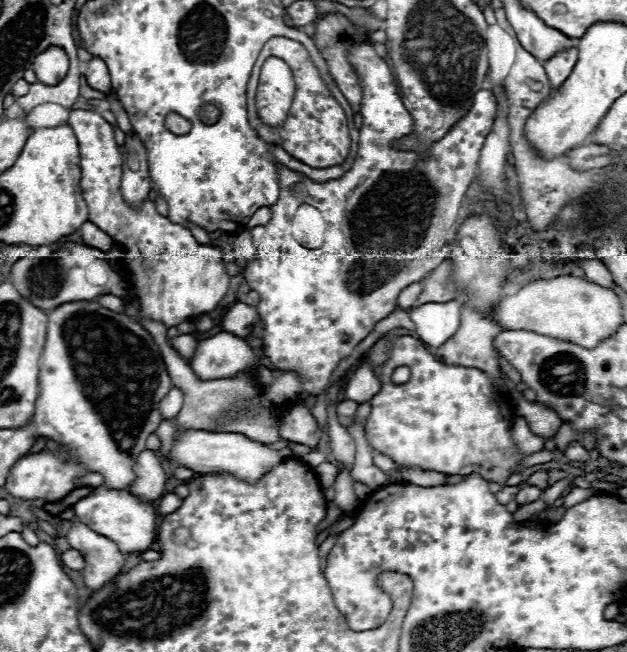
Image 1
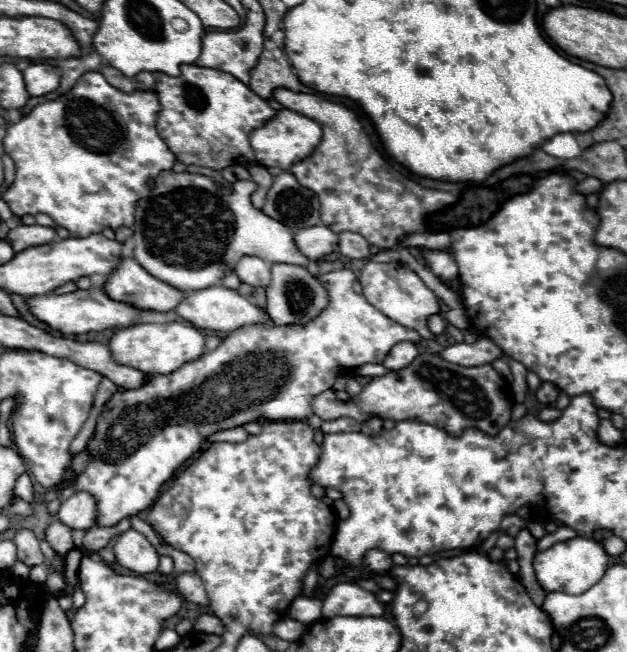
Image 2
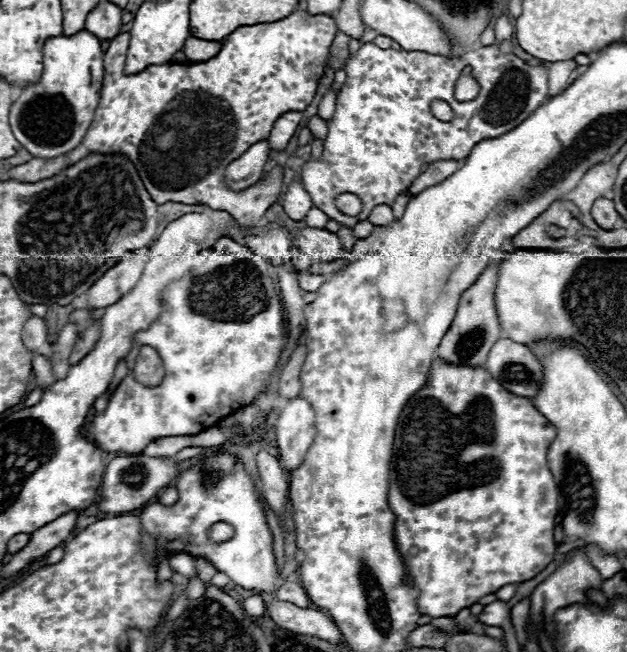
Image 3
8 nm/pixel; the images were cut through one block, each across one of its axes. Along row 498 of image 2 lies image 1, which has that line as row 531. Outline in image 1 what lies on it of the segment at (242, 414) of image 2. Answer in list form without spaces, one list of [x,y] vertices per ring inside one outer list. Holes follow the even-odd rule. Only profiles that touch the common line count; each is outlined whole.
[[[104,486],[92,488],[92,492],[74,504],[76,516],[94,532],[114,540],[122,552],[146,552],[156,540],[156,510],[152,504],[140,502],[128,490],[108,490]]]

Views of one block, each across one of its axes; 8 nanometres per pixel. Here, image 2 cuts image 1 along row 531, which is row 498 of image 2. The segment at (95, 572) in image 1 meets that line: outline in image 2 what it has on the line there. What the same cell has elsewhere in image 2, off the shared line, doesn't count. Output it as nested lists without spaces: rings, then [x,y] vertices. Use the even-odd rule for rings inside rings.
[[[76,492],[60,504],[58,520],[72,530],[88,530],[96,520],[96,502],[86,492]]]

